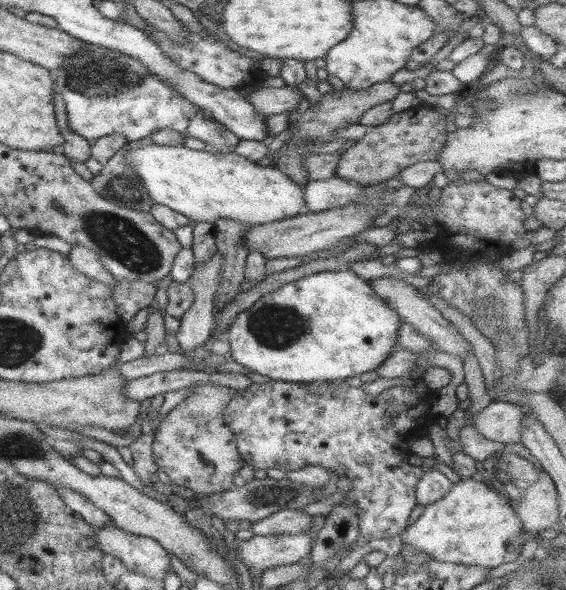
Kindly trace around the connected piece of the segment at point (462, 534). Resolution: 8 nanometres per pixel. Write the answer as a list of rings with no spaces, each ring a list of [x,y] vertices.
[[[471,477],[459,479],[453,483],[449,493],[425,508],[419,519],[403,532],[402,542],[415,547],[418,551],[429,555],[431,560],[453,564],[484,566],[497,568],[499,564],[513,562],[523,552],[526,537],[523,525],[515,508],[511,508],[503,493],[495,493],[486,481],[477,482]]]

